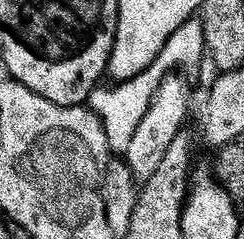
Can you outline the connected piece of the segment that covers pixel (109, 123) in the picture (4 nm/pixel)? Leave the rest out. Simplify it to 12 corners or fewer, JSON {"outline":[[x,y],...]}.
{"outline":[[200,19],[171,34],[159,58],[88,107],[124,154],[159,86],[206,55]]}

